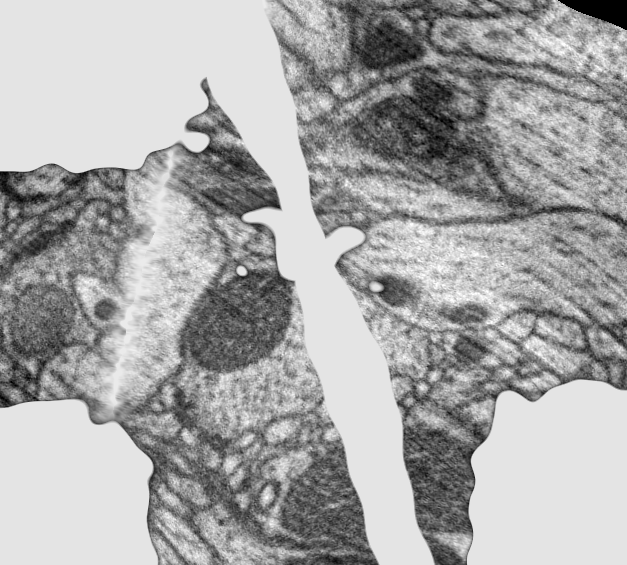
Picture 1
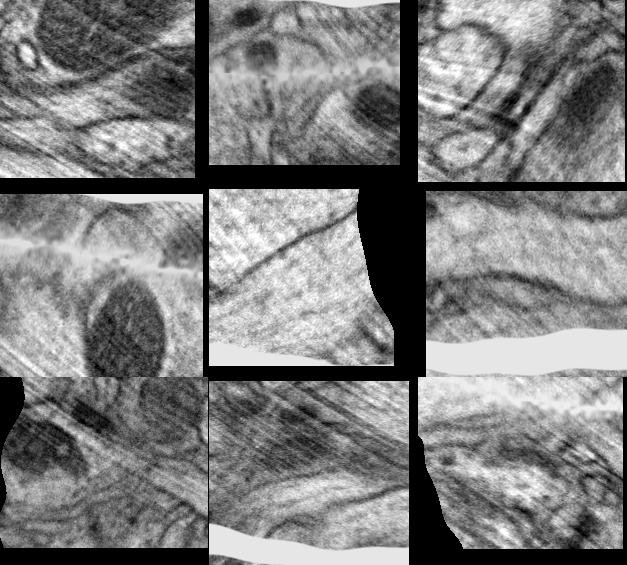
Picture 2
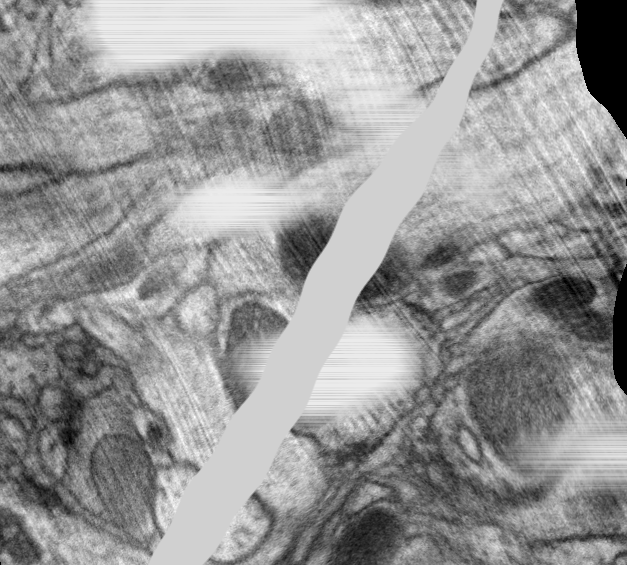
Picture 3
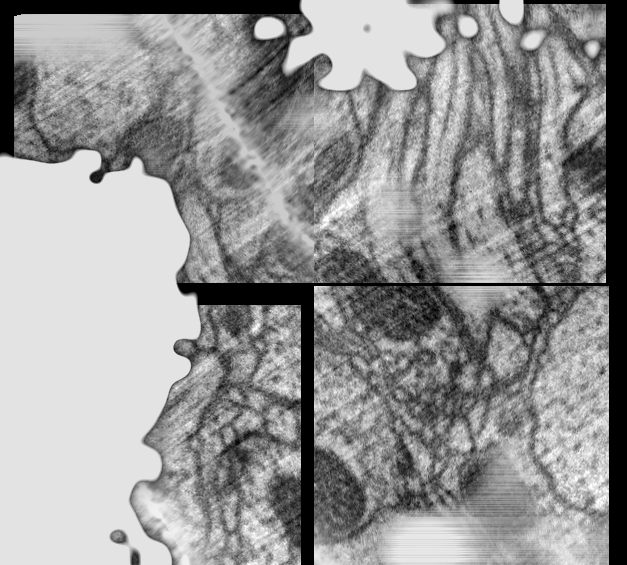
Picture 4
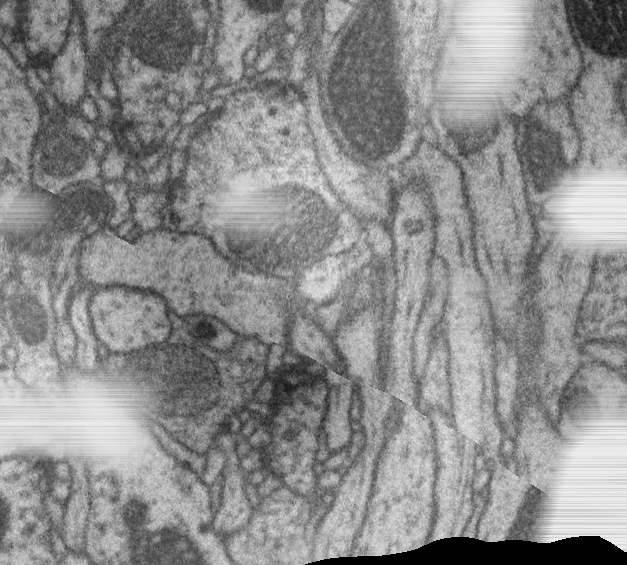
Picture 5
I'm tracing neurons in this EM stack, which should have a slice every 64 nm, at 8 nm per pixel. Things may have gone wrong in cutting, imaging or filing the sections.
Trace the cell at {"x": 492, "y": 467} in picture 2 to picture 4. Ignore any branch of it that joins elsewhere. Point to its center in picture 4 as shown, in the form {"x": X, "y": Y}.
{"x": 601, "y": 237}

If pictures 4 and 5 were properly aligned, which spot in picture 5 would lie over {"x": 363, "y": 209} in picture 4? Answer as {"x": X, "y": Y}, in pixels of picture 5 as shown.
{"x": 549, "y": 456}

